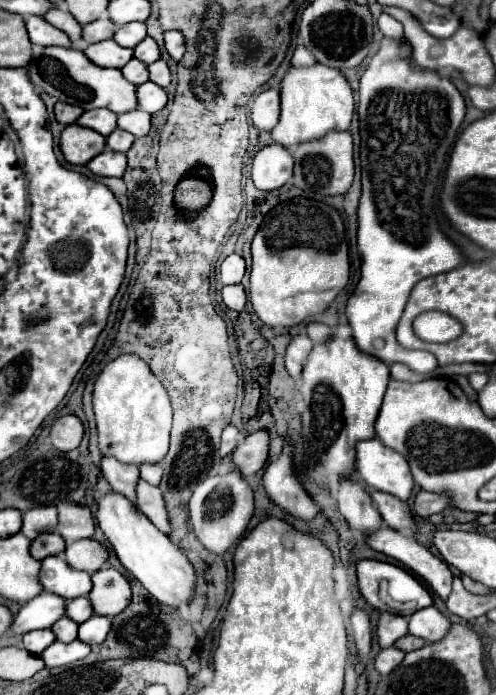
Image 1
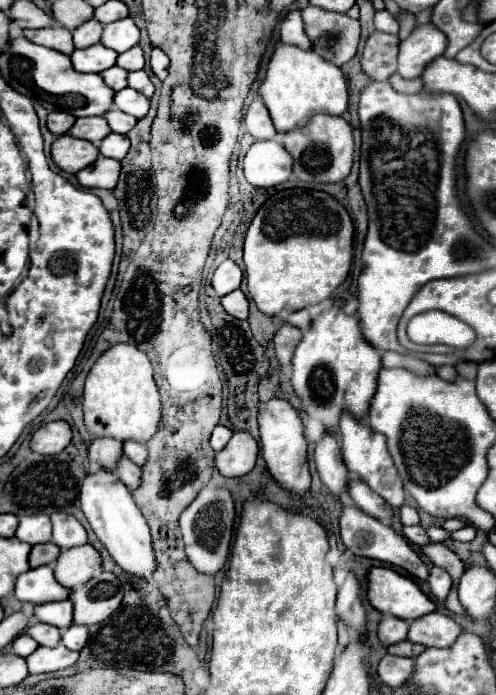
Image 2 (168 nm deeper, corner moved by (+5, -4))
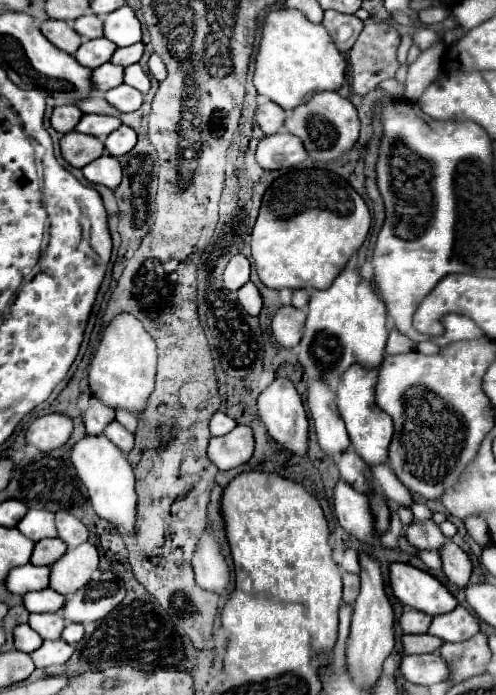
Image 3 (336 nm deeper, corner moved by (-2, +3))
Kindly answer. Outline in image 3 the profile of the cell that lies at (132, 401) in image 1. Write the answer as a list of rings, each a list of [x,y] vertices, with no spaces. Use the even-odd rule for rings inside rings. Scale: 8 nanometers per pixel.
[[[116,315],[114,321],[104,329],[104,337],[98,345],[94,361],[90,363],[88,383],[94,397],[112,409],[126,409],[140,415],[148,397],[156,385],[156,343],[148,337],[146,329],[132,315]]]

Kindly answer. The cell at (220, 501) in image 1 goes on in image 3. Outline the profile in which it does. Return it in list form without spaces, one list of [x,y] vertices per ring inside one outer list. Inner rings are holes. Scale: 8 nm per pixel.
[[[208,523],[192,557],[196,583],[202,589],[222,593],[230,581],[230,567],[222,555],[220,541],[214,537],[214,529]]]

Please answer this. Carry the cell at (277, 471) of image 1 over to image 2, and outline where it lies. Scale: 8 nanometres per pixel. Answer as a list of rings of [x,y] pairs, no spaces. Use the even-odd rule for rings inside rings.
[[[271,398],[265,402],[265,408],[257,414],[257,422],[259,422],[263,458],[273,478],[287,490],[307,492],[311,484],[311,474],[307,464],[307,442],[303,436],[303,424],[297,410],[287,400]]]

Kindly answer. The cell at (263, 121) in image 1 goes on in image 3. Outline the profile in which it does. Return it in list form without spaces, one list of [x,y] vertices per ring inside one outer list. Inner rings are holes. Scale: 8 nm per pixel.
[[[266,101],[256,109],[256,121],[264,131],[264,135],[280,133],[284,129],[284,119],[286,119],[286,111],[272,101]]]

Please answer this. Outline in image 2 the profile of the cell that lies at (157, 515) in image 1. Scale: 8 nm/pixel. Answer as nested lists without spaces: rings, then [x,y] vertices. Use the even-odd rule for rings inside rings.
[[[123,454],[121,464],[117,464],[117,476],[123,484],[127,484],[131,490],[135,490],[141,482],[141,468]]]

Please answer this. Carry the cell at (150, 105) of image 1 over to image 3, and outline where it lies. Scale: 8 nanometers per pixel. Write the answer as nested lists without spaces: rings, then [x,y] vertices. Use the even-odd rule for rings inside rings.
[[[126,83],[110,89],[104,97],[106,97],[106,101],[110,101],[110,105],[114,105],[116,109],[122,109],[122,113],[136,111],[144,103],[144,95],[138,89],[132,89],[130,85],[126,85]]]

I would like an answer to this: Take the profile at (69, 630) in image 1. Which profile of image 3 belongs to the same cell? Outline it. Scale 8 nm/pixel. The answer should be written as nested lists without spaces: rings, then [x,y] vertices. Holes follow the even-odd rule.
[[[40,613],[40,615],[30,615],[28,625],[42,637],[42,639],[60,639],[62,631],[66,627],[66,619],[60,613]]]

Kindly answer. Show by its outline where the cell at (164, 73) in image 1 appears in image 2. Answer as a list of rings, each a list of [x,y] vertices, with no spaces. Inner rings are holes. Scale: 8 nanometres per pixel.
[[[145,70],[129,72],[129,74],[127,74],[127,86],[143,92],[143,96],[147,96],[147,98],[151,98],[153,92],[155,92],[155,86],[151,84],[151,80],[149,80],[149,76],[147,76]]]

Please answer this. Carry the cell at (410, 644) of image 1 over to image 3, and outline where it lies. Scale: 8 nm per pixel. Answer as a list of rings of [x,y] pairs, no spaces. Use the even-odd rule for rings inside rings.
[[[404,635],[402,637],[404,653],[434,653],[440,649],[442,639],[432,637],[432,635]]]

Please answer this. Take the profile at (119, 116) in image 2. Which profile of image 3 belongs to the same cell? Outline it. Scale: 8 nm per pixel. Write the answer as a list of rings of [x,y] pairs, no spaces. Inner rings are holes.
[[[102,95],[90,97],[88,101],[80,101],[80,109],[84,113],[100,113],[100,115],[116,115],[120,117],[122,113],[118,109],[114,109],[114,105],[110,105]]]

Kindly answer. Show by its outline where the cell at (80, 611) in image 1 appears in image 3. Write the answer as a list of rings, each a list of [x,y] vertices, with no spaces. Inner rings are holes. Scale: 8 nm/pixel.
[[[52,589],[34,591],[34,593],[24,595],[24,605],[30,613],[56,613],[57,610],[60,613],[64,603],[66,603],[66,597]]]

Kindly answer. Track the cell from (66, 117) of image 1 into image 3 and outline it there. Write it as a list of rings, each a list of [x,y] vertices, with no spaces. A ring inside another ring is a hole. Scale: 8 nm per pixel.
[[[62,105],[52,111],[50,121],[58,133],[68,133],[74,129],[74,125],[80,121],[80,117],[82,117],[82,111],[76,109],[76,105]]]

